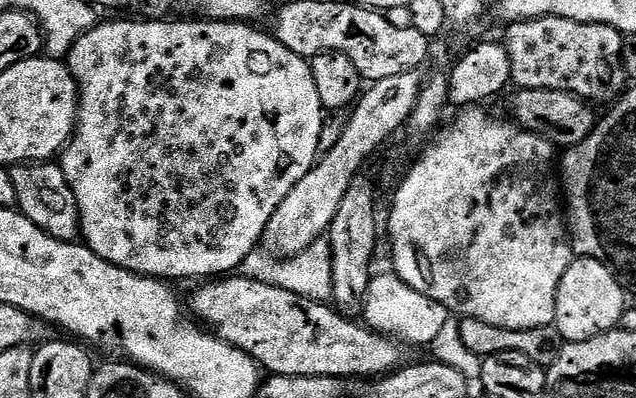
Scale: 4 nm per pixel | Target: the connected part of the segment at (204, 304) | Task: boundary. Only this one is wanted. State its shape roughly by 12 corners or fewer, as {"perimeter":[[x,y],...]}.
{"perimeter":[[242,276],[203,284],[214,333],[275,376],[386,376],[394,337]]}

